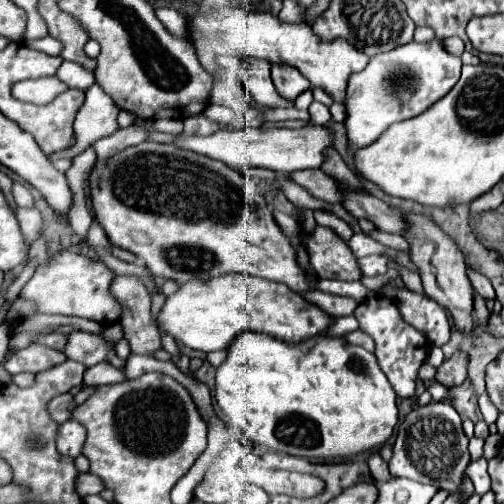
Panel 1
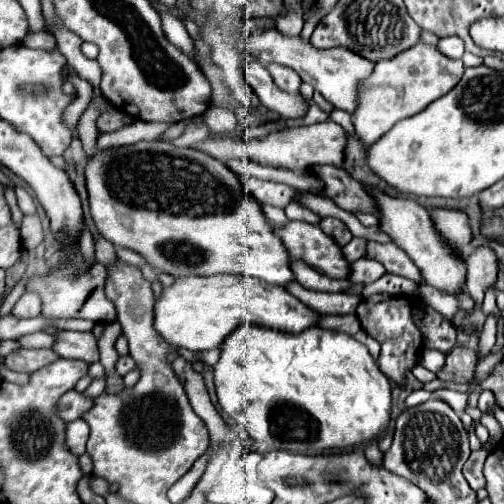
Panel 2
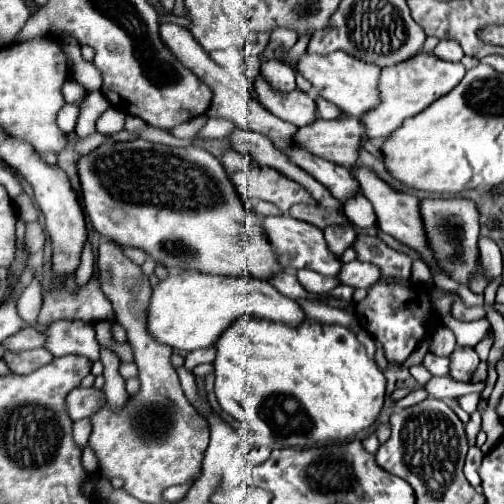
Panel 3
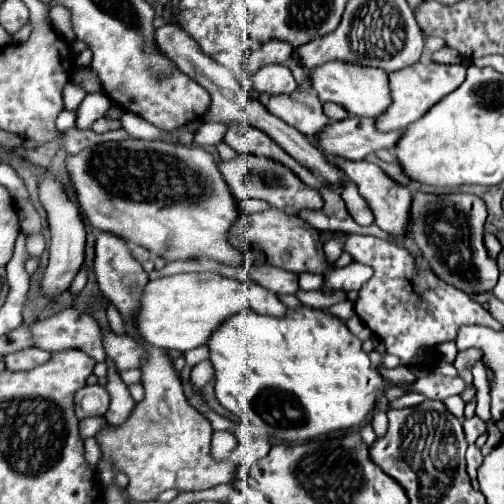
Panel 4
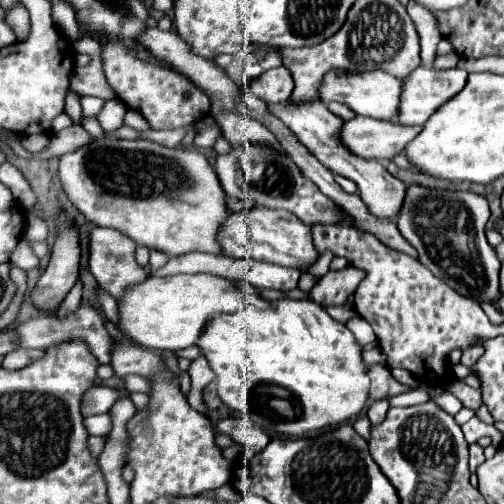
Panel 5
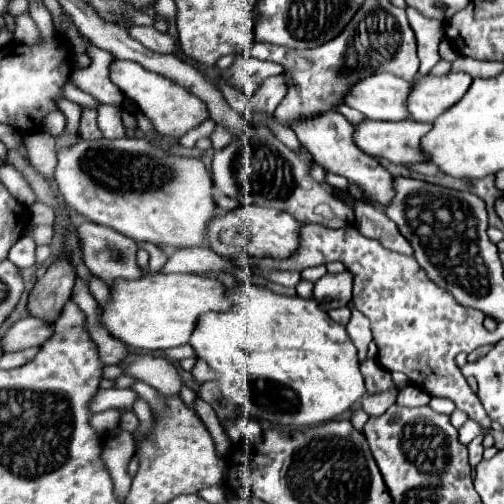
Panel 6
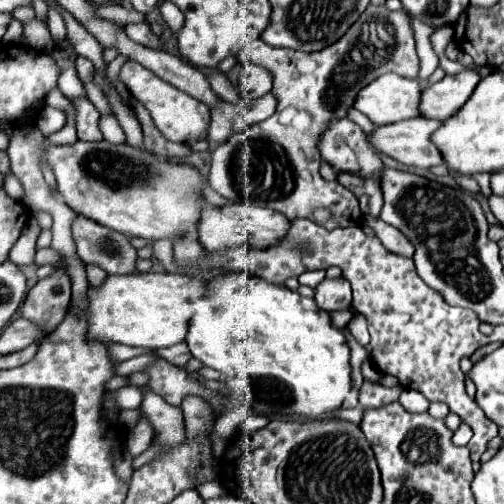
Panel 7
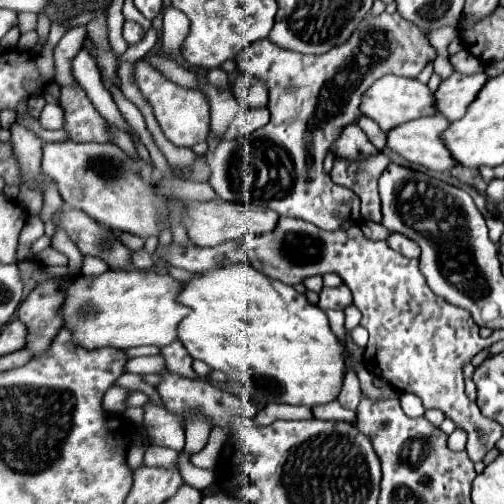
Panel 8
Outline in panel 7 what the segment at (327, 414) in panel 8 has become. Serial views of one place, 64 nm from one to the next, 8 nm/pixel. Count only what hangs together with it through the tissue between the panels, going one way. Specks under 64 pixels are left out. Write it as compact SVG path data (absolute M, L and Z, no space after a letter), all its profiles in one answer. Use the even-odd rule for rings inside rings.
M340 410L340 412L336 412L336 418L344 418L344 420L358 426L364 418L364 410Z

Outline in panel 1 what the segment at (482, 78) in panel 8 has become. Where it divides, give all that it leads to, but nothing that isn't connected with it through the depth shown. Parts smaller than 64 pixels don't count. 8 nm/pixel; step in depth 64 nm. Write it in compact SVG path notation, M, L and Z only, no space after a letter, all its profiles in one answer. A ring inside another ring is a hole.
M434 38L426 44L408 42L390 52L370 58L364 72L348 80L346 90L346 136L352 150L372 144L390 124L414 118L426 112L434 102L444 98L460 78L460 56L446 52L444 44Z

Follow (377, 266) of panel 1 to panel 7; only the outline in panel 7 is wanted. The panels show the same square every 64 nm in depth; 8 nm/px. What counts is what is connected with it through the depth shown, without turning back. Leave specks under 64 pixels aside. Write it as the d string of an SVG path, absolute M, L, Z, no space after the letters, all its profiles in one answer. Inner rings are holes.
M344 276L324 278L316 286L316 304L324 310L346 310L352 304L352 288Z

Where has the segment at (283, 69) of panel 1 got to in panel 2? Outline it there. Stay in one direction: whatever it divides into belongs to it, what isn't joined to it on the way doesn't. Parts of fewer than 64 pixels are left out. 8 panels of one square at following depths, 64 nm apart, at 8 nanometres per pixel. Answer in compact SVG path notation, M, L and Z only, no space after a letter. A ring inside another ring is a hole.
M272 64L268 67L268 71L274 81L274 84L284 90L284 92L290 92L290 94L296 94L300 92L300 84L302 84L302 78L298 76L298 72L294 68L288 68L288 66L282 66L282 64Z

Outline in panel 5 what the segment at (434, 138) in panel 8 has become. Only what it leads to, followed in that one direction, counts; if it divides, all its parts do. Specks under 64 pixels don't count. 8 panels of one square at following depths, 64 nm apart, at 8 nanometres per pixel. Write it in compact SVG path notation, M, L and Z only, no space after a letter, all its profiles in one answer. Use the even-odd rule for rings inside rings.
M356 116L342 124L338 140L358 158L390 160L420 132L420 126L400 126L388 120Z

